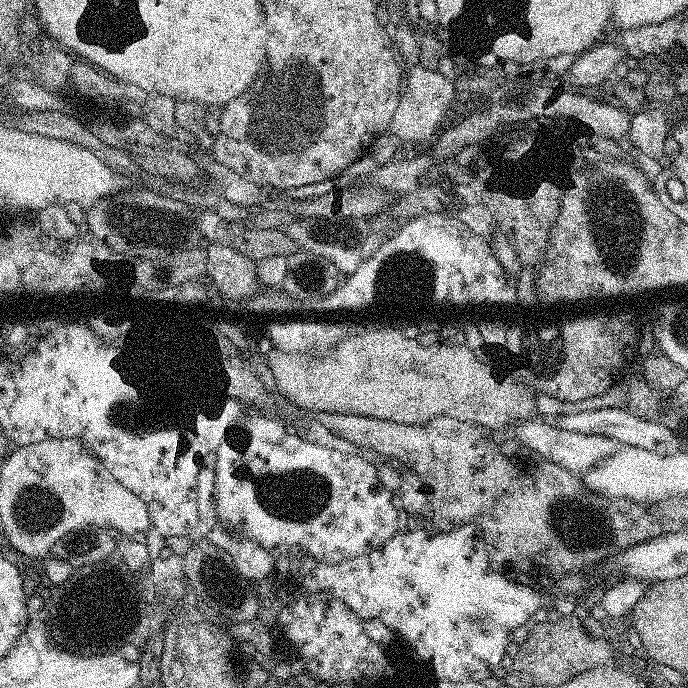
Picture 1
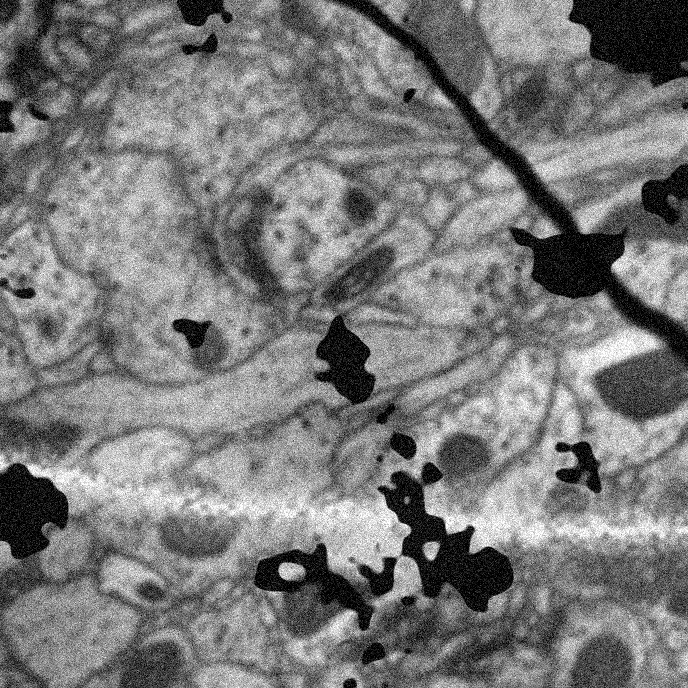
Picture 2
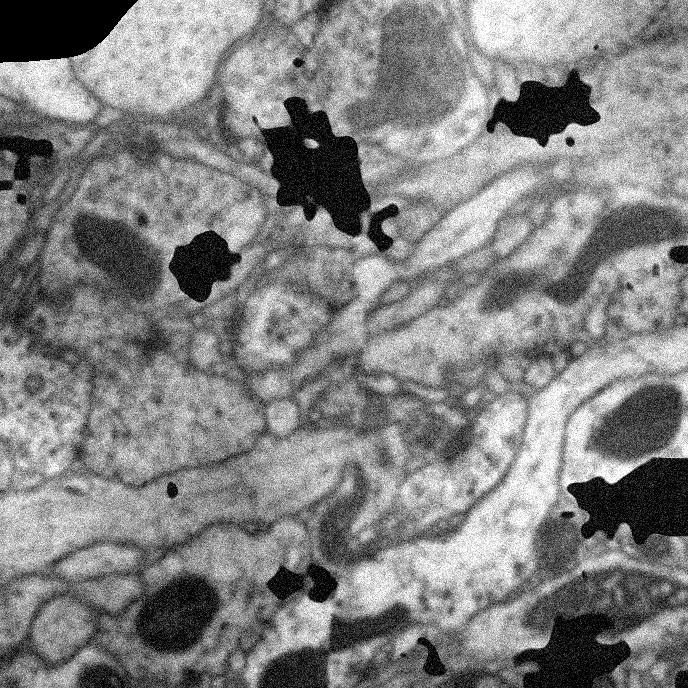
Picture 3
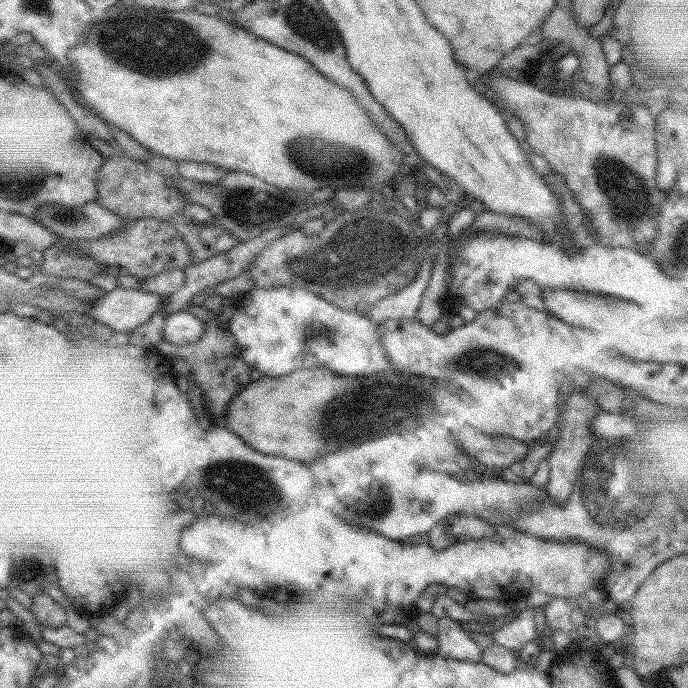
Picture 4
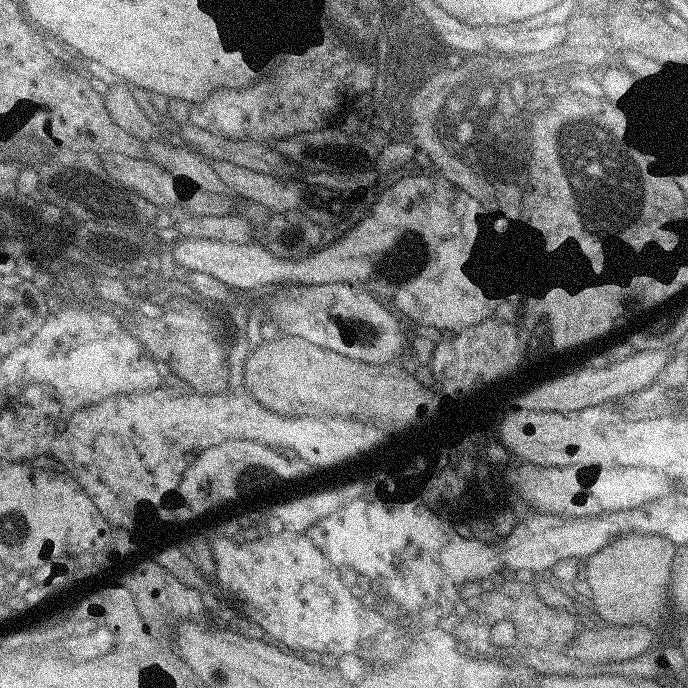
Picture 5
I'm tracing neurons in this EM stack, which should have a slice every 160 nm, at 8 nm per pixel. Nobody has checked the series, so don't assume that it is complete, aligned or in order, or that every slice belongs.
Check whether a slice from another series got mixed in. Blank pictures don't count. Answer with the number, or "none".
none

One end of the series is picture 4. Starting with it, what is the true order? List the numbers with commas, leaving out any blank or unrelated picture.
4, 5, 1, 2, 3

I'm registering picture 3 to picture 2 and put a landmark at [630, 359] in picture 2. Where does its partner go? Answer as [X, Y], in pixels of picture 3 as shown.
[592, 411]

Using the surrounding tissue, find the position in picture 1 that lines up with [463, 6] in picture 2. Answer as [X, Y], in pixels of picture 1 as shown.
[254, 26]

